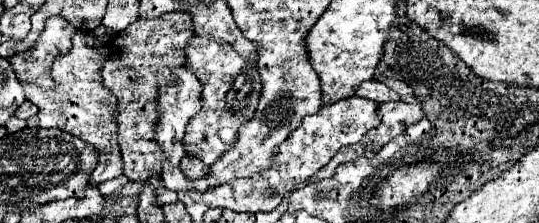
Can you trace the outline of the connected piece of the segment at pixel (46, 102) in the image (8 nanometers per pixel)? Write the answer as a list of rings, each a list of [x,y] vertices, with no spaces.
[[[77,31],[73,35],[71,51],[53,61],[51,77],[55,81],[55,89],[43,89],[37,83],[23,83],[25,97],[39,107],[39,113],[27,119],[29,127],[57,127],[97,147],[101,159],[91,175],[93,185],[123,175],[123,157],[117,145],[117,97],[103,85],[101,79],[101,69],[109,59],[109,53],[111,49],[107,41]]]

